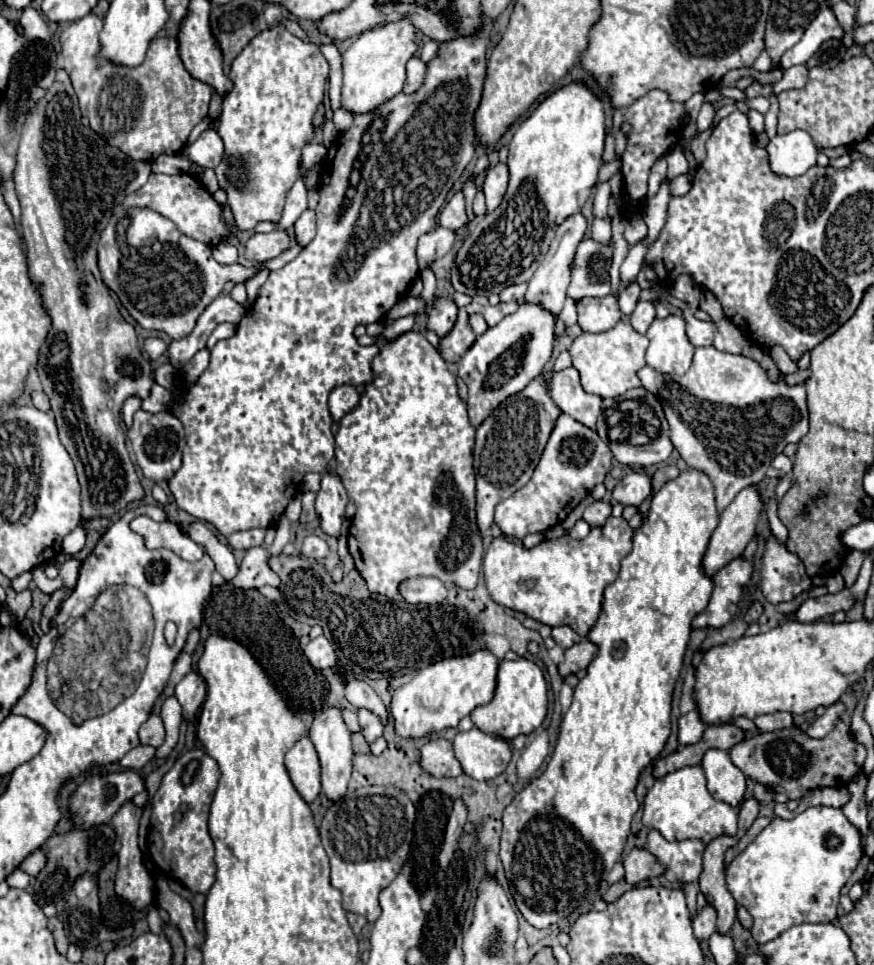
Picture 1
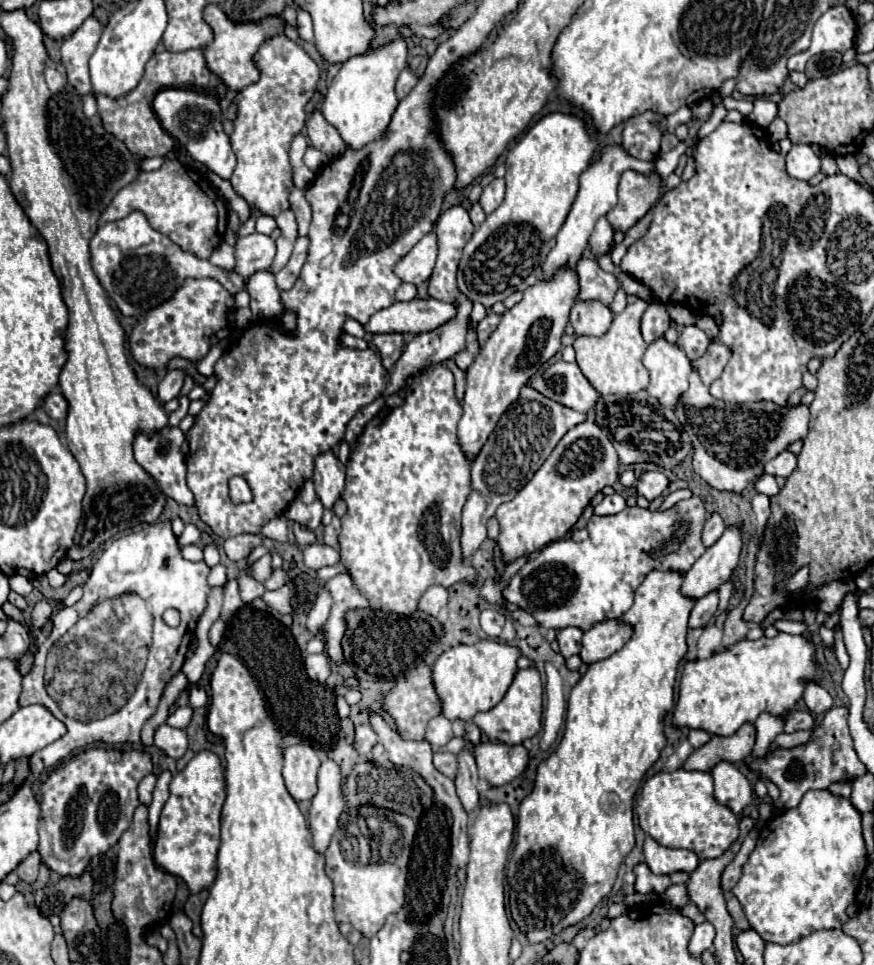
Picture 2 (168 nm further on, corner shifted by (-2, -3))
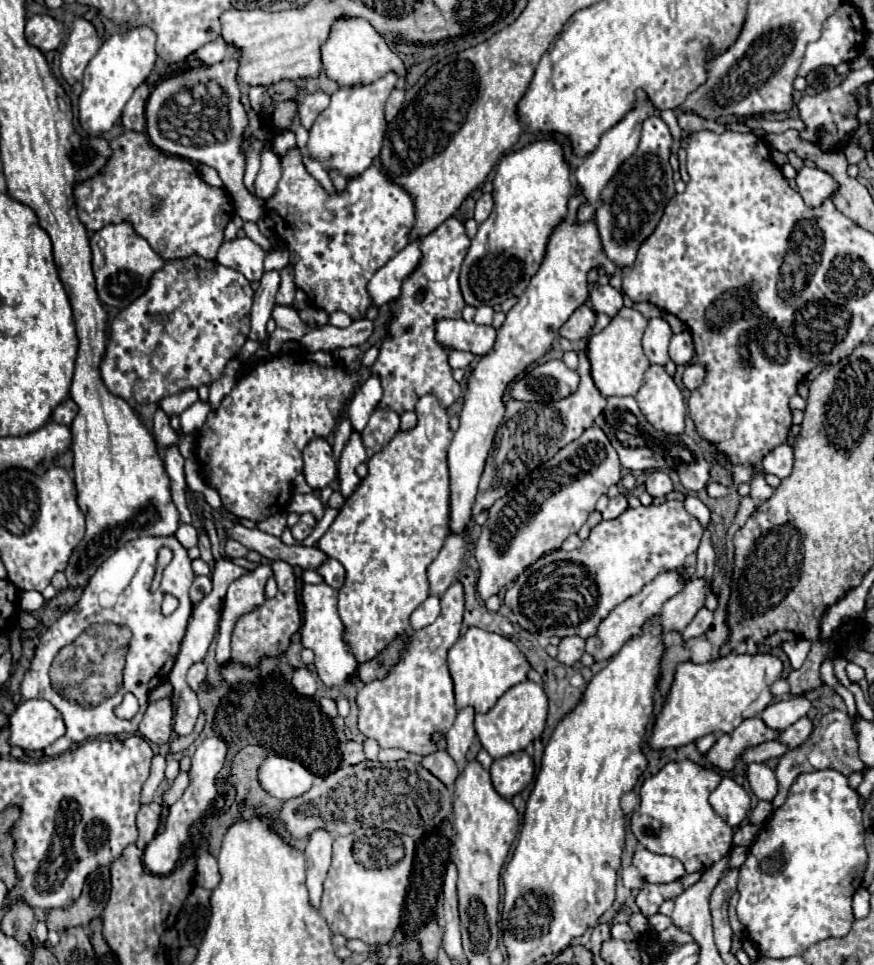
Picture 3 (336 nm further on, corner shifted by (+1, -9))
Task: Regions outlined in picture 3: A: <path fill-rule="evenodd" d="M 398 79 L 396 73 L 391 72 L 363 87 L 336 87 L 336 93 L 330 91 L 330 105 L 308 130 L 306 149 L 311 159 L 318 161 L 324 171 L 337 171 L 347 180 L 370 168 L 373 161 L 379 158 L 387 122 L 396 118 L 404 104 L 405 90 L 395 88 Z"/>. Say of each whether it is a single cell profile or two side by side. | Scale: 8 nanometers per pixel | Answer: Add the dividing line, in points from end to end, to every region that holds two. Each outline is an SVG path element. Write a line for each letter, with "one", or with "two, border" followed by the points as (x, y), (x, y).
A: two, border (394, 87), (389, 92), (384, 103), (384, 118), (387, 121)

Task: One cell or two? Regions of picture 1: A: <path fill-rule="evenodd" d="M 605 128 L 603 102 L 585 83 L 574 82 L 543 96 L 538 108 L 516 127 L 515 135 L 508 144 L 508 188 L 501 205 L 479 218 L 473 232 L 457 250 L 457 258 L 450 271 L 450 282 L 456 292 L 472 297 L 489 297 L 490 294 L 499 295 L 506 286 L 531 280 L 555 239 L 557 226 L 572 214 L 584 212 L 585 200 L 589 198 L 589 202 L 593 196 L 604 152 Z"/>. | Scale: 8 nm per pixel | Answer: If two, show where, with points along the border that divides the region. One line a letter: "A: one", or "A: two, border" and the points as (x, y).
A: one

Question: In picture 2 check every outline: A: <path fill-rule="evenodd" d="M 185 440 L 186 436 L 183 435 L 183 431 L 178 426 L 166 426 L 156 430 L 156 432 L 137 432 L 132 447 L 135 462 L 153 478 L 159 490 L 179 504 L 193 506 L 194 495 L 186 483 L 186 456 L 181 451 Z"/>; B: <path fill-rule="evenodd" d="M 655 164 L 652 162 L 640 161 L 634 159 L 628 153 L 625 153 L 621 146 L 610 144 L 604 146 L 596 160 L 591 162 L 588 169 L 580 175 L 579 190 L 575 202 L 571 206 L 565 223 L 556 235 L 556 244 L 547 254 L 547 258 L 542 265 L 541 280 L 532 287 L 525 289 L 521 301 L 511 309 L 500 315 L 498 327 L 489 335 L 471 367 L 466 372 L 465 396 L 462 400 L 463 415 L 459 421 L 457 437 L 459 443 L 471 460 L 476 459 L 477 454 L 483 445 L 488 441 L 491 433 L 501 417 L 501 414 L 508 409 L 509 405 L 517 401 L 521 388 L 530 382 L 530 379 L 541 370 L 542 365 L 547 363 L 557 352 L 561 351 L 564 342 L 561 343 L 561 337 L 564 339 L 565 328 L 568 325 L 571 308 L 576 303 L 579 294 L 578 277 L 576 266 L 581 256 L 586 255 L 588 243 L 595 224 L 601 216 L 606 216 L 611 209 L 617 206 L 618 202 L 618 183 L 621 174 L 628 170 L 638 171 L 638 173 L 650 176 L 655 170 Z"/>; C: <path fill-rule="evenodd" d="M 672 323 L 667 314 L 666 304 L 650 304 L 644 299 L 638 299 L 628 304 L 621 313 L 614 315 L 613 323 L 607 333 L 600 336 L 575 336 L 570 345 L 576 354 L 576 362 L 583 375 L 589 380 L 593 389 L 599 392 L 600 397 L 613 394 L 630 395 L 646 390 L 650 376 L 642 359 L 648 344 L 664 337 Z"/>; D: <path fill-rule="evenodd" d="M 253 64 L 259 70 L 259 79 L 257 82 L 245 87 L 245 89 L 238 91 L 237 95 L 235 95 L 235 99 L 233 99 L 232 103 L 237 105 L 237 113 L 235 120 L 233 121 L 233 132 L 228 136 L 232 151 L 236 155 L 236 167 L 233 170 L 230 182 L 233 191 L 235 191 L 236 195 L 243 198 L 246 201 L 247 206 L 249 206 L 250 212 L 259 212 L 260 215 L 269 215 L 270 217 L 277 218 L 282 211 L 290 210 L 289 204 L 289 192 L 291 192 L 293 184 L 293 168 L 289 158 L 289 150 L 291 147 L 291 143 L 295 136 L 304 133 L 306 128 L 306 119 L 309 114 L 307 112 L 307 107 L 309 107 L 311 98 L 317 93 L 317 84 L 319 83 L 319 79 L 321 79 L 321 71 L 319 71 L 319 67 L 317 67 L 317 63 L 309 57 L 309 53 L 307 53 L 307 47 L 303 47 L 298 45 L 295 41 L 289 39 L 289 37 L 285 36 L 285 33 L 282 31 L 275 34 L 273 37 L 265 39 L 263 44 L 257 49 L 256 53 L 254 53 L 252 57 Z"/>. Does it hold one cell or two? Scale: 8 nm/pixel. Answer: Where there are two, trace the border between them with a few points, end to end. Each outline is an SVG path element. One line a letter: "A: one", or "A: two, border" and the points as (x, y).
A: one
B: two, border (575, 270), (561, 268), (552, 279), (548, 281), (541, 280)
C: two, border (649, 303), (642, 313), (639, 322), (641, 336), (647, 344)
D: one

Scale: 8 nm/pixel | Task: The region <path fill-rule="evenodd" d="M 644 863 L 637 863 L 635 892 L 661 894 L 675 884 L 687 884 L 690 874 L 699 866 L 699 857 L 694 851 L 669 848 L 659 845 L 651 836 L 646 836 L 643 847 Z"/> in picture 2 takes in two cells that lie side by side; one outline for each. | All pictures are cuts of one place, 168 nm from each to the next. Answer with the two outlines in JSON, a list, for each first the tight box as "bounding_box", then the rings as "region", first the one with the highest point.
[{"bounding_box":[643,836,699,875],"region":[[[646,836],[643,847],[645,864],[652,873],[670,875],[676,872],[693,874],[699,866],[699,857],[694,851],[682,848],[669,848],[659,845],[651,836]]]},{"bounding_box":[633,863,690,894],"region":[[[637,863],[633,867],[635,871],[635,892],[640,894],[648,894],[649,892],[654,892],[655,894],[661,894],[665,892],[666,889],[675,884],[687,884],[688,879],[690,879],[690,874],[685,872],[676,872],[670,875],[659,875],[652,873],[649,866],[645,863]]]}]

